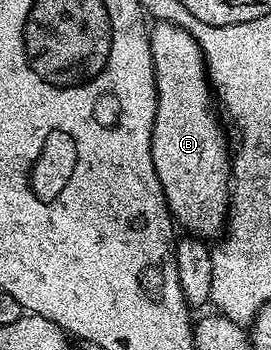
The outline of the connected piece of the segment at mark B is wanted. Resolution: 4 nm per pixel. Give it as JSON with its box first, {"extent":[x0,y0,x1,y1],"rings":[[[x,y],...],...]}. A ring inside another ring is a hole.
{"extent":[150,21,231,240],"rings":[[[158,21],[150,31],[150,48],[154,62],[154,76],[158,90],[156,117],[152,129],[152,165],[160,185],[164,189],[166,204],[174,222],[183,232],[191,236],[213,240],[212,237],[223,234],[228,218],[228,188],[230,186],[231,152],[226,152],[226,139],[222,136],[222,127],[218,124],[218,115],[214,112],[216,99],[212,94],[212,84],[206,70],[206,59],[198,48],[198,43],[190,36],[189,31],[175,23]]]}

